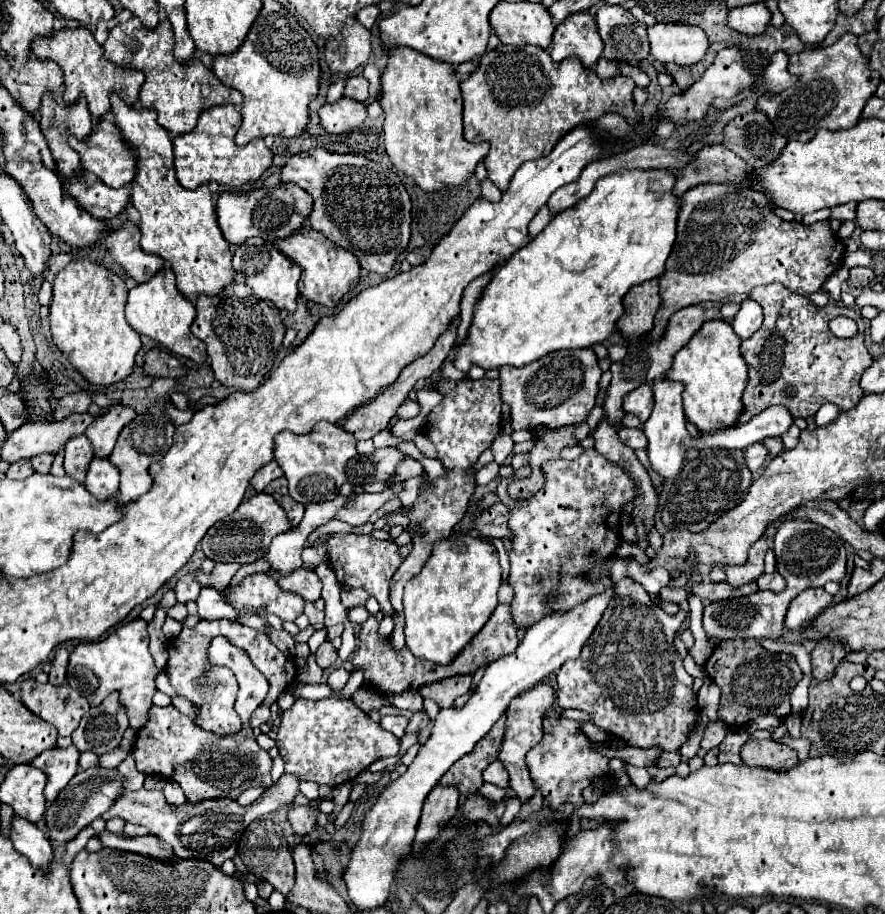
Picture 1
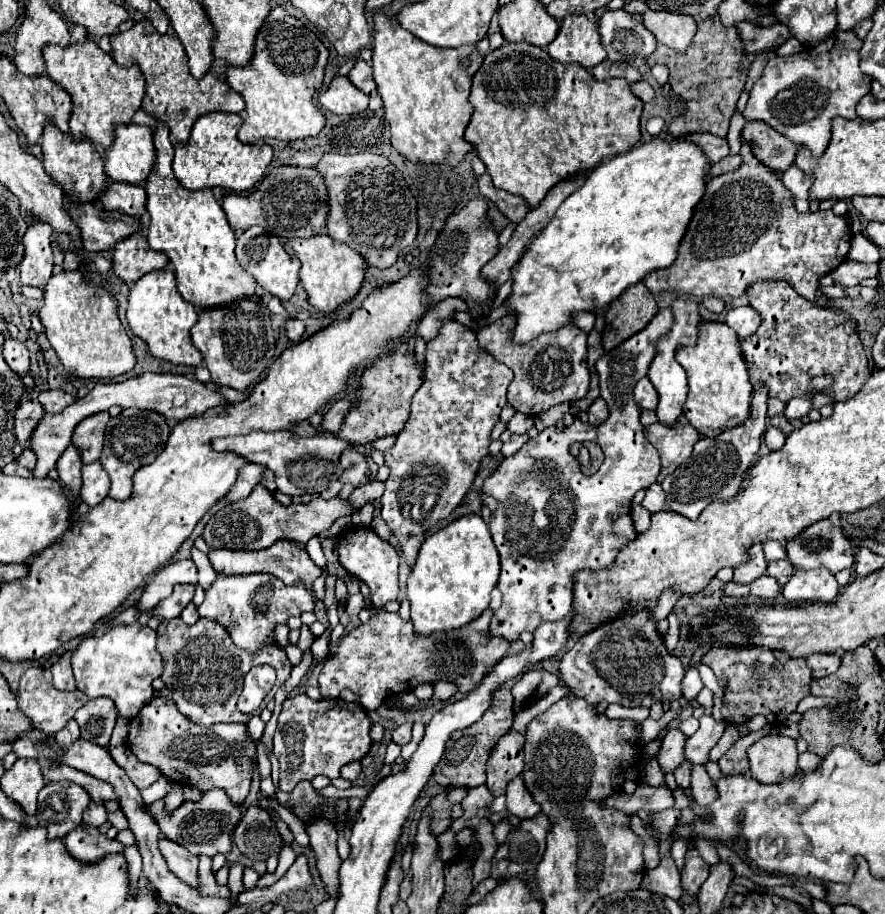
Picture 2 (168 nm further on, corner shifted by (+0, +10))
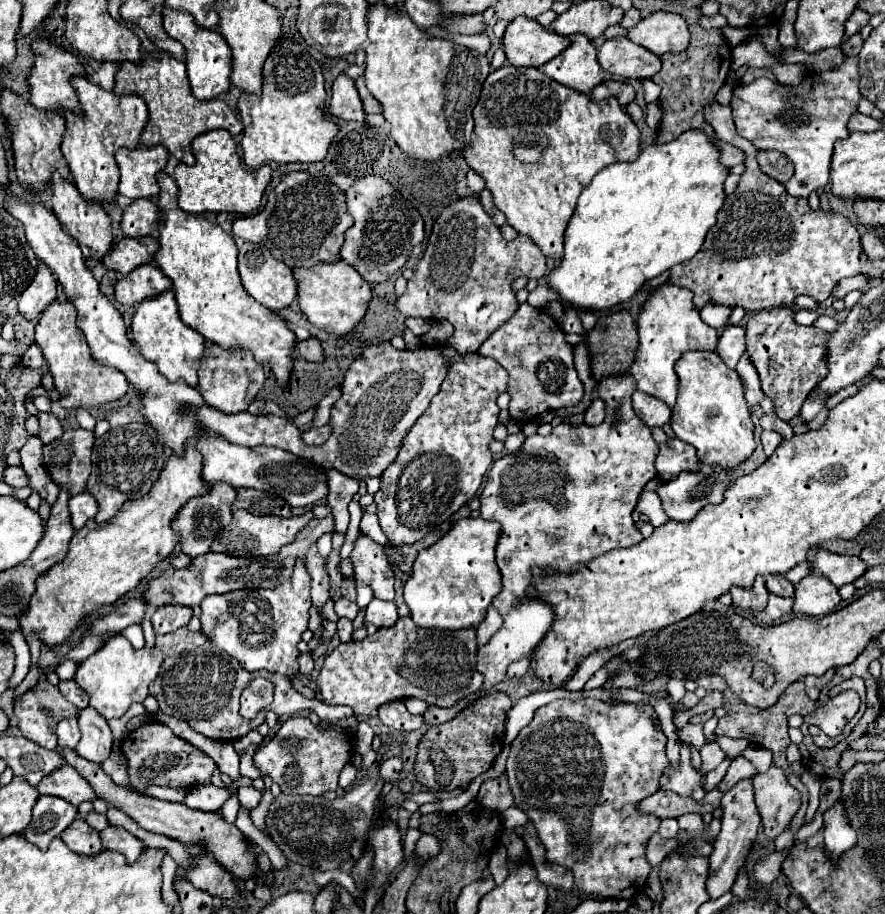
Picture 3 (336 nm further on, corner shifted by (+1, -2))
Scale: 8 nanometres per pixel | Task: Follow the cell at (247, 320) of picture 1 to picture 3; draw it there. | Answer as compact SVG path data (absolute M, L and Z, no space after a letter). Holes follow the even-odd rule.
M210 344L204 352L198 378L200 378L198 390L208 406L224 414L236 414L236 412L244 412L254 402L266 376L264 376L264 368L252 358L250 352L244 352L244 350L226 352L224 348Z

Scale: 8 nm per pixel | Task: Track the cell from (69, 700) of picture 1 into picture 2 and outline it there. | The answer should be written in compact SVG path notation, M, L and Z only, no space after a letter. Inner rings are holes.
M29 668L23 678L21 678L21 684L19 684L19 692L17 692L17 700L19 700L19 708L23 710L23 714L27 718L31 718L33 726L43 730L43 732L49 732L49 734L55 734L59 730L63 730L69 722L69 718L73 718L73 714L85 706L85 702L89 700L85 694L81 694L79 690L73 690L73 692L63 692L63 690L57 690L51 682L51 672L47 668Z

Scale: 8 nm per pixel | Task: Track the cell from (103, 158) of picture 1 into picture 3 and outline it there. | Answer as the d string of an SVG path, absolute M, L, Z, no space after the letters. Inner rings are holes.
M164 146L136 150L120 148L116 152L116 162L120 168L118 194L128 196L132 200L158 196L160 188L156 176L164 172L168 162L168 150Z

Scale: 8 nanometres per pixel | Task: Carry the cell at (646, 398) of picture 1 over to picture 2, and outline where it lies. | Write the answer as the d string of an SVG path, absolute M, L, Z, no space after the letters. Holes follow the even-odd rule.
M641 378L633 390L633 398L635 402L643 408L643 410L655 410L657 408L657 390L653 388L653 384L649 382L649 378Z

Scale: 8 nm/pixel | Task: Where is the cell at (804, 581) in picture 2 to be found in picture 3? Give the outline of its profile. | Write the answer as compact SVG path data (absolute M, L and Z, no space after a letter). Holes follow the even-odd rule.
M810 574L796 584L794 592L794 612L802 616L826 616L836 610L842 602L838 588L828 582L828 578Z

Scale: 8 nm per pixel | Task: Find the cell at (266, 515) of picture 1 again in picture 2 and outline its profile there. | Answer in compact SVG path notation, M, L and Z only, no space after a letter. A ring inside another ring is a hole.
M257 484L247 498L217 508L205 524L203 538L211 548L227 548L227 550L263 550L283 538L307 544L313 536L327 530L337 518L353 516L357 512L359 508L355 508L349 500L343 500L339 496L331 500L313 498L309 504L283 506L269 494L269 490ZM223 518L235 518L235 520L223 522Z

